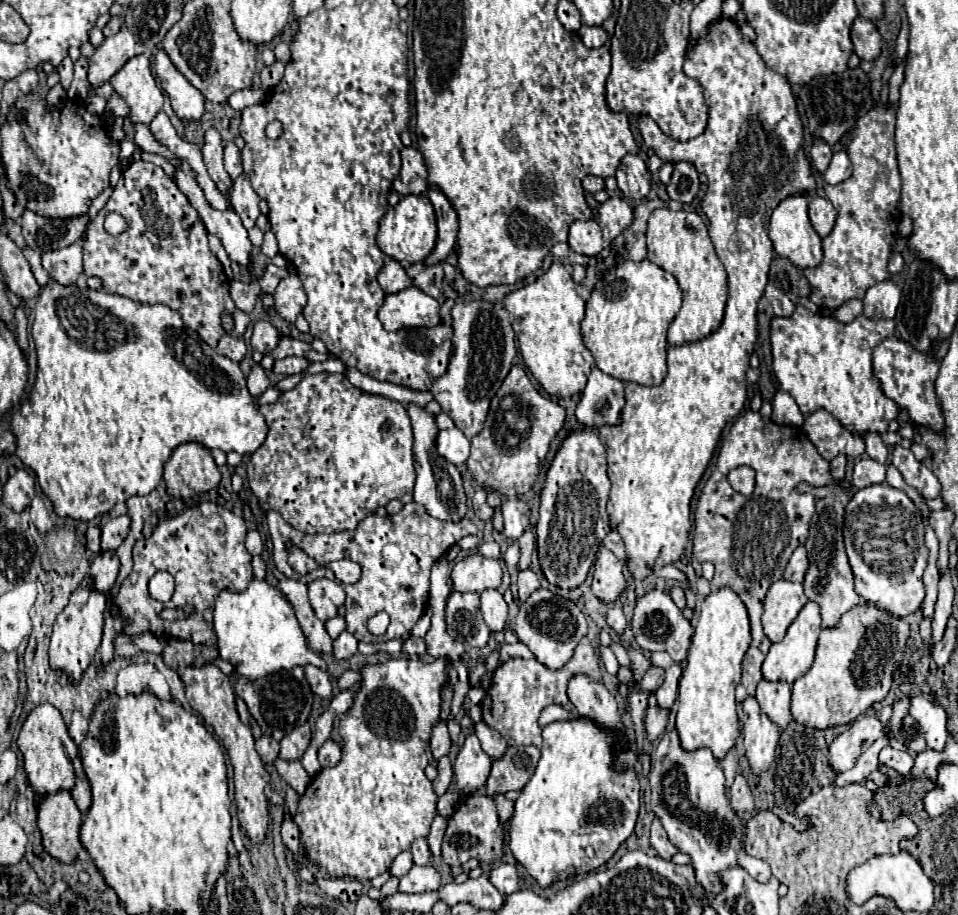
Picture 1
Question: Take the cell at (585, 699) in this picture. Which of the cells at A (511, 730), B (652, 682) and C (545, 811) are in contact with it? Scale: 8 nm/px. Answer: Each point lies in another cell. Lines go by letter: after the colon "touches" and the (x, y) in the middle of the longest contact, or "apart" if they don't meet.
A: touches (579, 673)
B: apart
C: touches (600, 723)

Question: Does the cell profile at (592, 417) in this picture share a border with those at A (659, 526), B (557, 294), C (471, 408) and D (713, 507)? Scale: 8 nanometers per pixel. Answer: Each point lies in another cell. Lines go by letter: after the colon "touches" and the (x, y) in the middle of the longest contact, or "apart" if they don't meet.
A: touches (620, 411)
B: touches (586, 380)
C: apart
D: apart

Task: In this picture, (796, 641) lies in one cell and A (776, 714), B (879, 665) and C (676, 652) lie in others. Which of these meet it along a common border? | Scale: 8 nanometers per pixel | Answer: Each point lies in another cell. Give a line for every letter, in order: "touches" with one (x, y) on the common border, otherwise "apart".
A: touches (777, 680)
B: touches (814, 657)
C: apart

